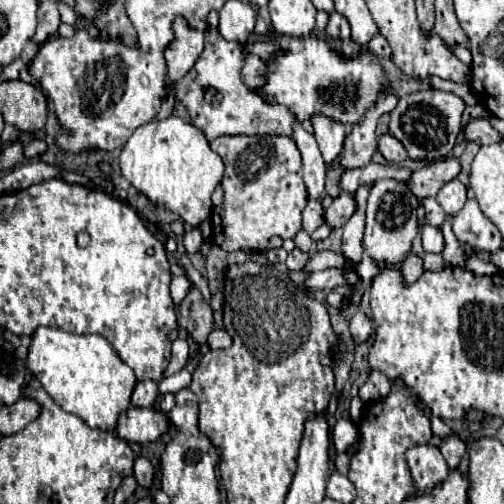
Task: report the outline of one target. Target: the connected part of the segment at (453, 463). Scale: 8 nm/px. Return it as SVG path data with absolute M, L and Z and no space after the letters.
M458 435L454 437L448 437L448 439L442 439L442 445L440 445L440 451L448 463L450 469L456 469L466 453L466 445L458 439Z

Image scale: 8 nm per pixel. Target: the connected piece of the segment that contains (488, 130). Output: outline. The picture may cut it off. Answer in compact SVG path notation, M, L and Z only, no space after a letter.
M472 119L466 127L464 127L464 137L468 141L476 141L480 145L490 145L490 143L496 143L500 141L502 137L498 135L498 131L488 123L488 119Z

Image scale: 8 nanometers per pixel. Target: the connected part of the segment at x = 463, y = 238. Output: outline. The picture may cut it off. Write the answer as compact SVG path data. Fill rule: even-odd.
M468 199L466 205L452 217L452 229L460 243L466 243L474 249L492 253L502 245L500 231L480 211L480 207L474 199Z

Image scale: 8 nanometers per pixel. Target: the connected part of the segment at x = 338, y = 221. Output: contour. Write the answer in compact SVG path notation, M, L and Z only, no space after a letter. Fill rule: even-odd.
M342 193L334 199L334 203L326 209L326 223L330 227L342 227L356 213L356 201L352 193Z

